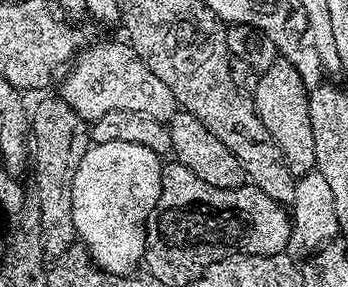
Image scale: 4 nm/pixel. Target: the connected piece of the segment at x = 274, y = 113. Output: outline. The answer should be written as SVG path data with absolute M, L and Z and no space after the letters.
M281 57L271 69L260 72L257 84L251 93L255 113L259 113L259 121L267 128L267 133L279 145L279 153L283 153L283 161L287 161L287 169L291 169L294 177L306 175L317 166L315 157L315 133L311 133L311 113L309 112L309 96L301 75L293 63Z

